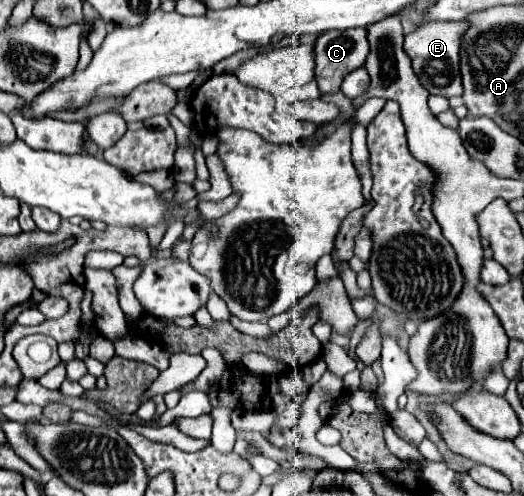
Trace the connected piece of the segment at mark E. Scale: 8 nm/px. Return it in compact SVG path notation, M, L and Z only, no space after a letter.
M430 20L424 26L418 26L414 32L406 34L404 50L412 58L412 68L420 78L420 84L430 92L444 98L462 96L462 80L460 80L460 44L462 34L470 24L466 20Z

